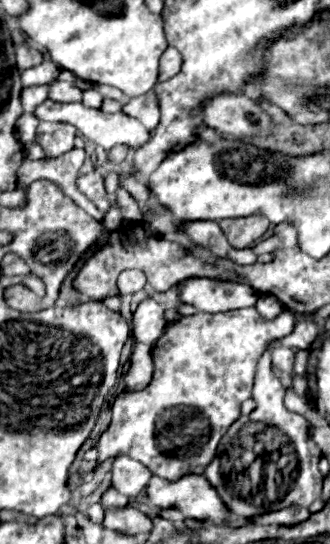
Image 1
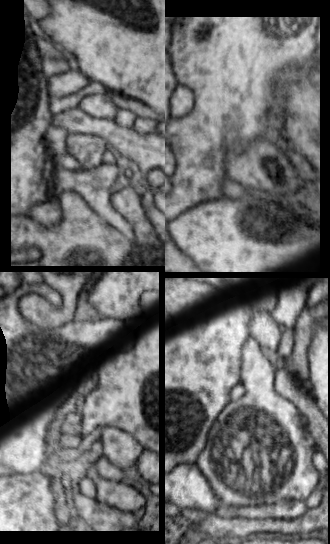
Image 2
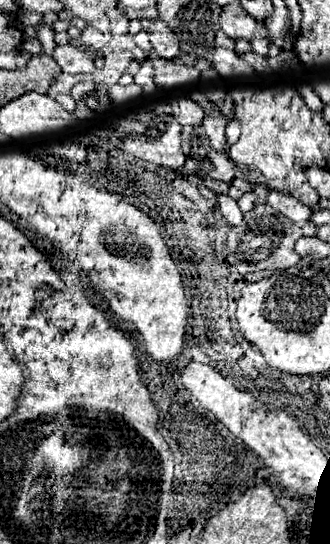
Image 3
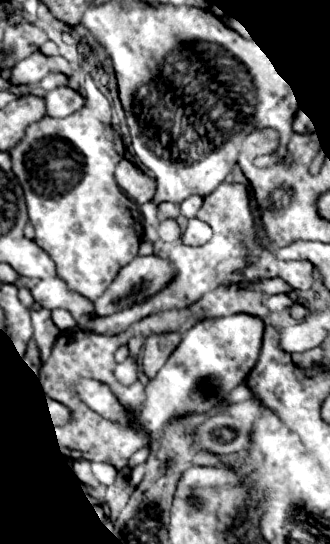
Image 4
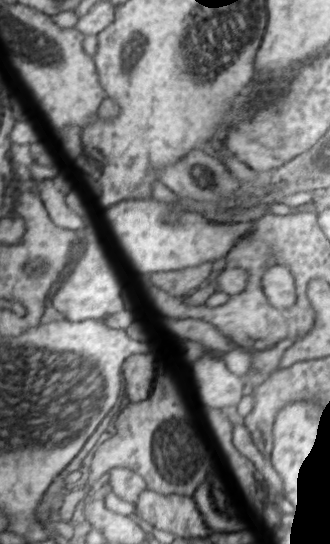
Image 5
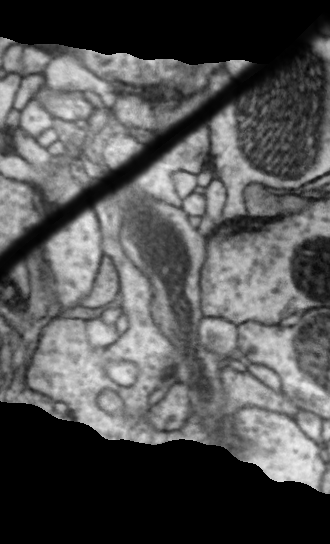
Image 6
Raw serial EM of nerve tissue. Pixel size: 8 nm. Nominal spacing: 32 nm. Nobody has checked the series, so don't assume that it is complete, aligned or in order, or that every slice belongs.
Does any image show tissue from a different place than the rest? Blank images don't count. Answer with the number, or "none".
3

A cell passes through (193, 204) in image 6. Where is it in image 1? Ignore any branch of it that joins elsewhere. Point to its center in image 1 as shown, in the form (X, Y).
(150, 320)

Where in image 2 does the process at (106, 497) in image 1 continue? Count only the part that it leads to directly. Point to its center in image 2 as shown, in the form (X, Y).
(104, 469)

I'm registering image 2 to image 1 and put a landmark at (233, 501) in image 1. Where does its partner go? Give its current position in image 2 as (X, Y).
(225, 490)

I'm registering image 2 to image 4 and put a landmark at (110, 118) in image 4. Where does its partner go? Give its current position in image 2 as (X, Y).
(93, 388)

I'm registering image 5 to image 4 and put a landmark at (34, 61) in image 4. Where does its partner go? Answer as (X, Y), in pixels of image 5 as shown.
(116, 538)

